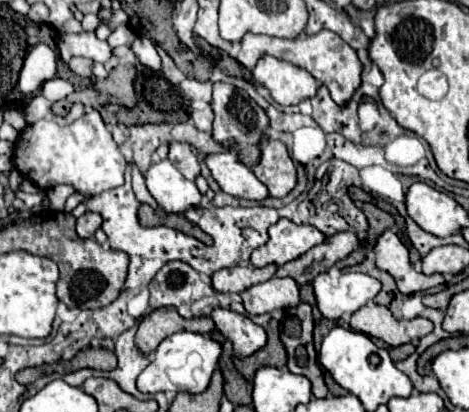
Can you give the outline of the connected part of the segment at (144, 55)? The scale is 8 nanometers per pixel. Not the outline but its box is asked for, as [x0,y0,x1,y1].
[131,38,161,72]

